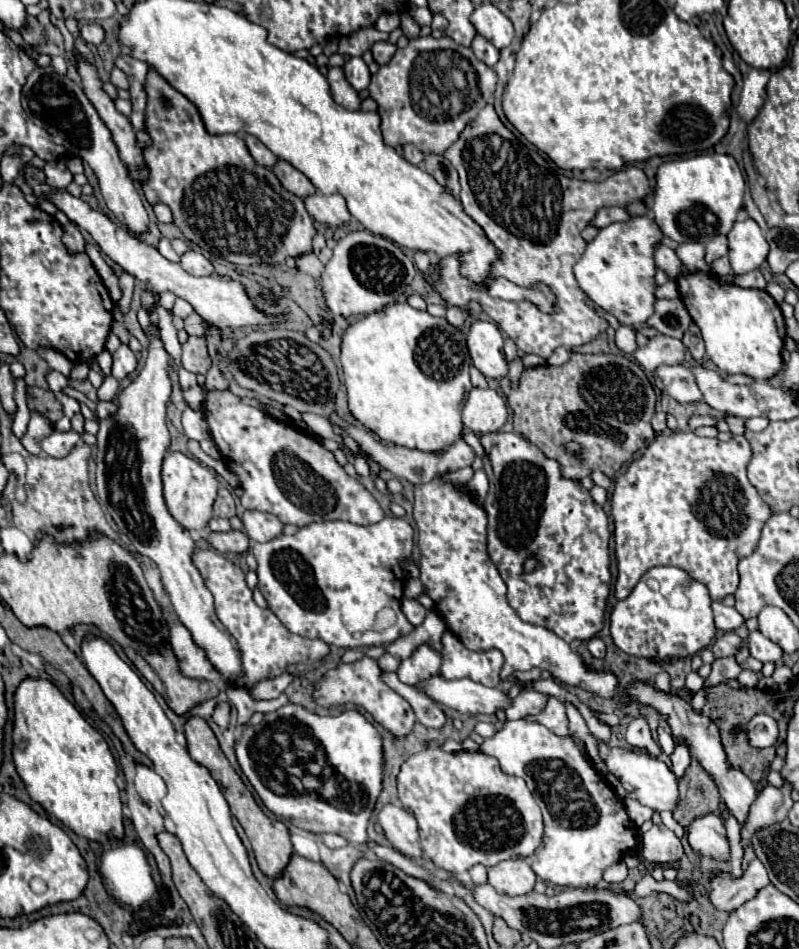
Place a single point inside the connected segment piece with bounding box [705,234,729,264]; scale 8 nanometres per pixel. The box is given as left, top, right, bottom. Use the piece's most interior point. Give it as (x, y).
(717, 247)

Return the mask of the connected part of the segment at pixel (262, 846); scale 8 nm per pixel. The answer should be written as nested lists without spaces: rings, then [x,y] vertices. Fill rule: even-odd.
[[[189,718],[187,724],[185,724],[185,736],[187,736],[187,744],[189,744],[189,756],[205,766],[209,770],[209,774],[213,776],[213,780],[223,788],[223,796],[227,798],[229,802],[229,808],[231,808],[231,814],[239,820],[239,824],[243,826],[251,846],[253,846],[253,852],[255,852],[255,858],[257,858],[257,864],[261,868],[261,872],[271,878],[271,880],[277,880],[283,876],[291,856],[293,856],[293,844],[289,840],[289,830],[283,822],[279,820],[269,820],[263,810],[259,808],[259,804],[255,802],[255,798],[251,796],[251,792],[245,788],[241,776],[233,770],[233,766],[229,764],[229,760],[225,758],[225,754],[221,752],[219,748],[219,742],[213,734],[213,730],[207,726],[205,720],[201,718]]]

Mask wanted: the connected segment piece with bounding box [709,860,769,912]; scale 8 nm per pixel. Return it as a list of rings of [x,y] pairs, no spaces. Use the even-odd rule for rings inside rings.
[[[753,860],[739,880],[733,878],[731,874],[719,872],[711,880],[709,898],[719,910],[731,912],[731,910],[739,908],[741,904],[749,902],[751,898],[755,898],[757,892],[765,886],[769,886],[767,870],[759,860]]]

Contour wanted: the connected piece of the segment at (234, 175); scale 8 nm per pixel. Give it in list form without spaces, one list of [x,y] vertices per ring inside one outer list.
[[[149,70],[145,78],[147,92],[147,108],[145,108],[145,126],[151,136],[151,146],[141,146],[145,164],[149,166],[149,182],[143,186],[143,194],[147,202],[167,204],[173,212],[173,224],[183,232],[187,240],[197,244],[203,250],[209,250],[213,256],[223,258],[231,264],[239,266],[259,266],[259,264],[281,264],[287,258],[297,258],[301,254],[311,252],[311,242],[315,236],[313,218],[305,210],[305,204],[295,194],[287,192],[277,178],[273,178],[269,168],[257,166],[253,162],[249,150],[245,150],[245,142],[237,134],[211,136],[197,112],[197,108],[165,78],[153,74]]]

